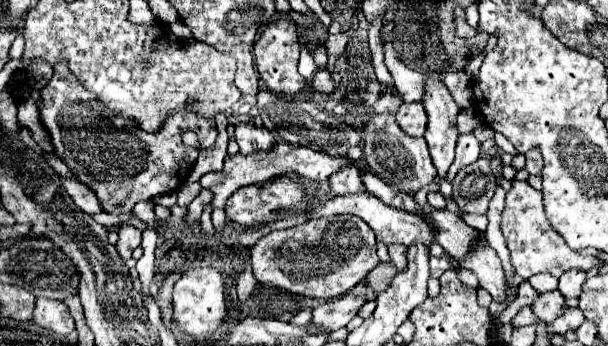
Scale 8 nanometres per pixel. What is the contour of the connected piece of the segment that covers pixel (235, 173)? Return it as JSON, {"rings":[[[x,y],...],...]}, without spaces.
{"rings":[[[275,143],[275,147],[269,153],[251,153],[247,157],[241,157],[241,155],[226,156],[223,169],[213,171],[213,173],[205,173],[199,179],[199,183],[201,183],[201,187],[207,187],[213,191],[213,195],[217,199],[215,207],[223,207],[227,197],[243,185],[267,181],[271,177],[279,177],[279,173],[299,173],[301,177],[307,177],[313,181],[327,181],[333,173],[337,173],[339,169],[349,167],[349,165],[353,165],[353,161],[349,157],[331,157],[327,153],[313,151],[309,147],[299,147],[299,145],[291,145],[291,143]]]}

